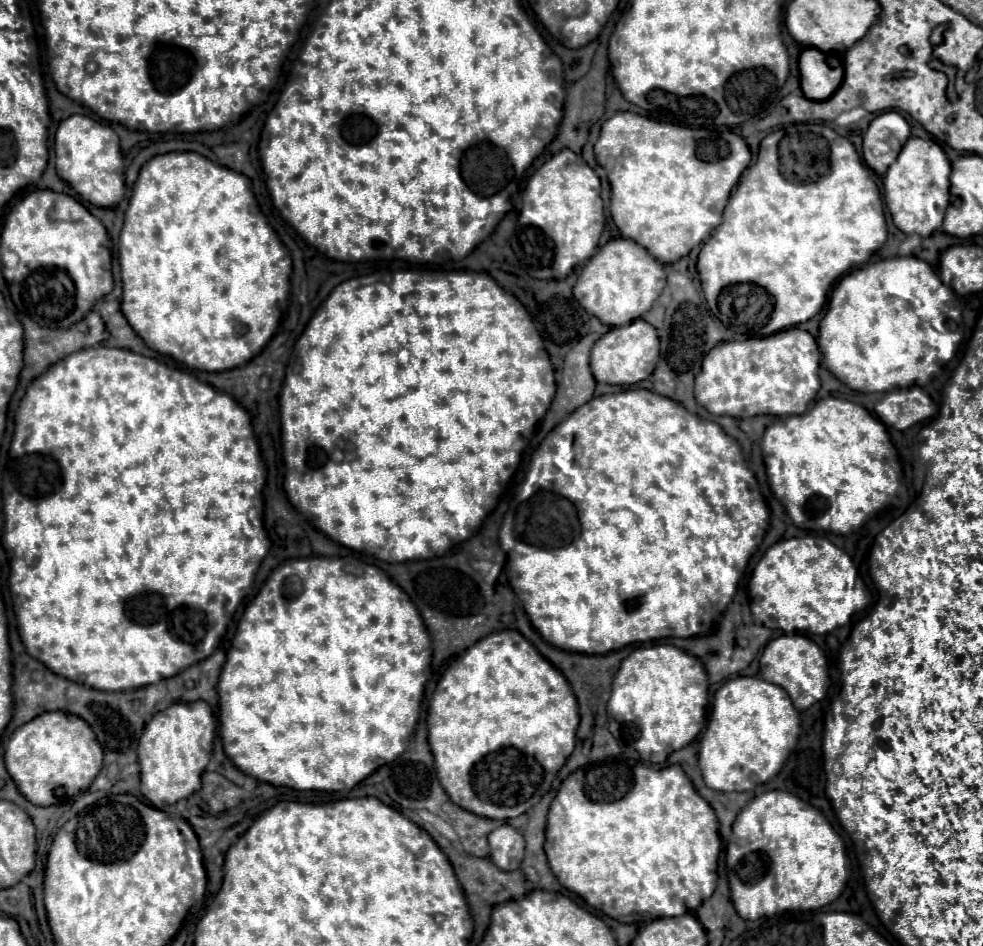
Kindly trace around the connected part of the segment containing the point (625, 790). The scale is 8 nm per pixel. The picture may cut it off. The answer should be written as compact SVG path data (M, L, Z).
M604 760L604 762L592 764L592 766L584 766L584 768L576 770L576 772L572 772L562 782L556 798L550 804L544 850L546 850L548 864L550 864L552 872L554 872L554 876L560 880L560 884L564 888L584 896L584 900L592 908L602 910L610 918L616 918L620 922L646 924L646 922L652 922L656 918L681 916L684 914L684 910L695 911L702 904L702 900L712 896L712 892L716 888L716 878L718 878L716 866L718 866L718 854L720 854L720 846L722 846L718 828L720 828L720 824L718 824L718 818L716 818L712 806L694 790L692 782L688 780L688 776L684 774L684 770L678 764L672 764L668 768L656 770L656 768L650 768L650 766L644 766L644 764L636 764L634 768L630 768L628 764L624 764L620 760L612 760L612 762Z

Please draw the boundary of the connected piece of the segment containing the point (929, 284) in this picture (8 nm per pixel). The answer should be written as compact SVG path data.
M914 256L880 259L846 274L832 290L817 337L824 366L840 382L858 392L886 392L892 388L908 388L914 382L922 386L952 360L961 342L960 304L956 304L956 294L942 284L930 264Z

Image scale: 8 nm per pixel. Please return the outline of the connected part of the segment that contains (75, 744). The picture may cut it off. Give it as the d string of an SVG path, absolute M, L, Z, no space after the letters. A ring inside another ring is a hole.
M44 712L16 728L6 746L6 770L18 790L36 806L62 804L86 790L102 768L102 748L86 720L68 712Z

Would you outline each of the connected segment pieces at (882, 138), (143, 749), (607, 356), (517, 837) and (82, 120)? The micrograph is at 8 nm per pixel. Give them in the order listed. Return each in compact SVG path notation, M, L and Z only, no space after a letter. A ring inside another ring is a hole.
M898 112L878 114L864 134L864 162L880 176L896 160L904 142L910 138L910 124Z
M176 702L166 710L154 714L152 722L144 728L138 744L142 794L152 806L174 804L200 790L200 776L212 754L214 740L214 716L206 702Z
M634 320L628 326L612 328L606 332L592 348L590 356L590 370L598 382L604 384L616 384L616 386L628 386L646 380L658 362L658 352L660 352L660 342L656 328L644 320Z
M502 824L488 836L490 844L490 858L500 870L516 870L524 858L524 836L508 826Z
M74 114L60 122L56 130L56 170L86 202L102 208L116 206L124 198L124 162L120 154L118 134L102 122Z

